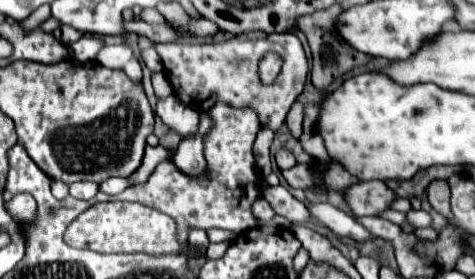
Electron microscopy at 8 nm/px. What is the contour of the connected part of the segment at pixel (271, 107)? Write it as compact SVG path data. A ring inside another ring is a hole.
M240 34L224 42L198 44L198 42L164 42L154 44L164 74L170 80L176 98L198 112L208 112L216 102L226 102L232 108L252 108L258 114L262 128L278 130L294 104L302 94L304 82L308 76L308 60L304 48L296 34ZM276 52L282 58L282 70L276 76L276 82L262 84L258 76L258 64L268 54Z

